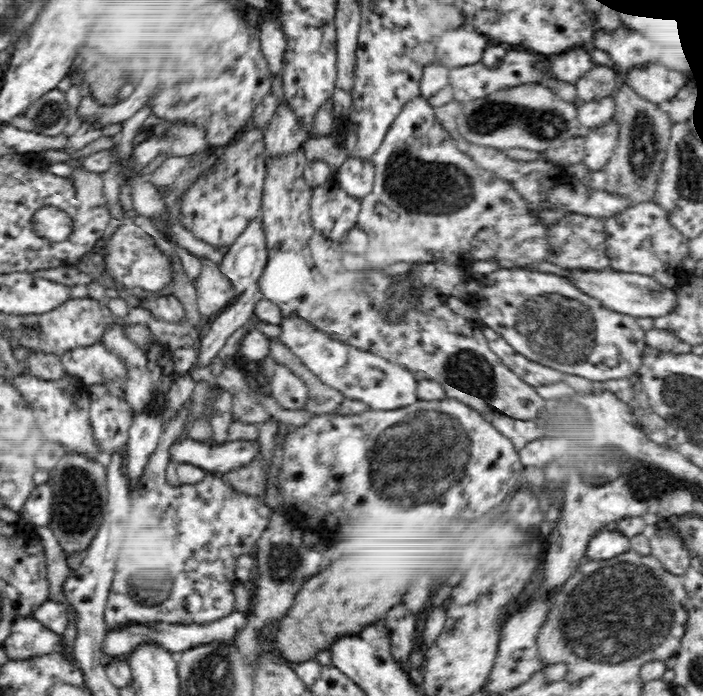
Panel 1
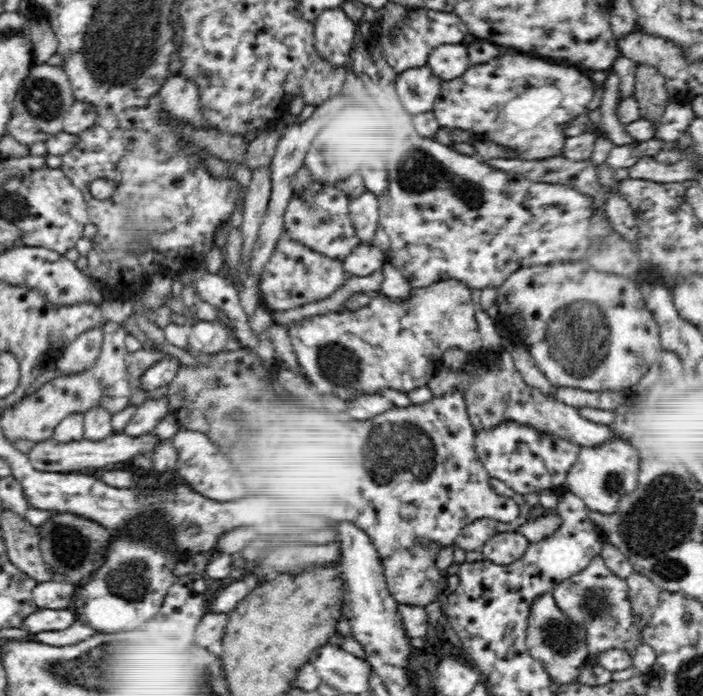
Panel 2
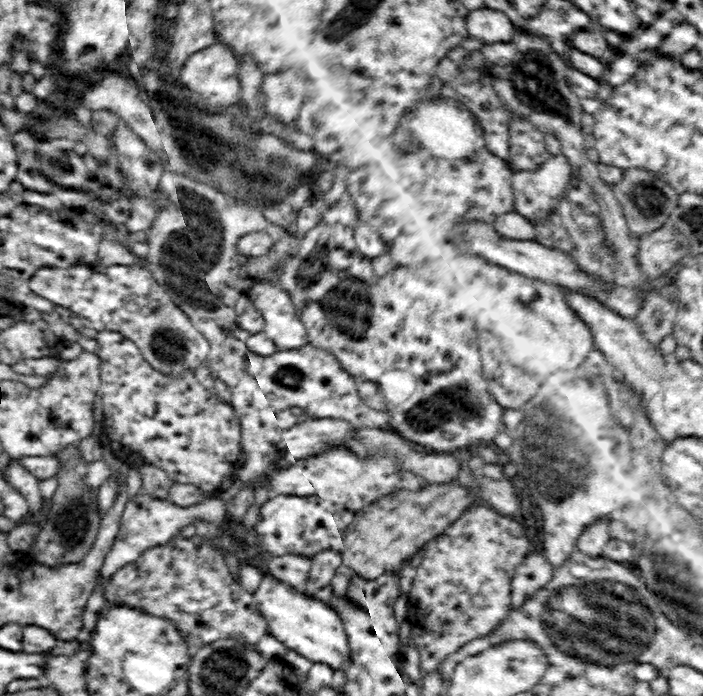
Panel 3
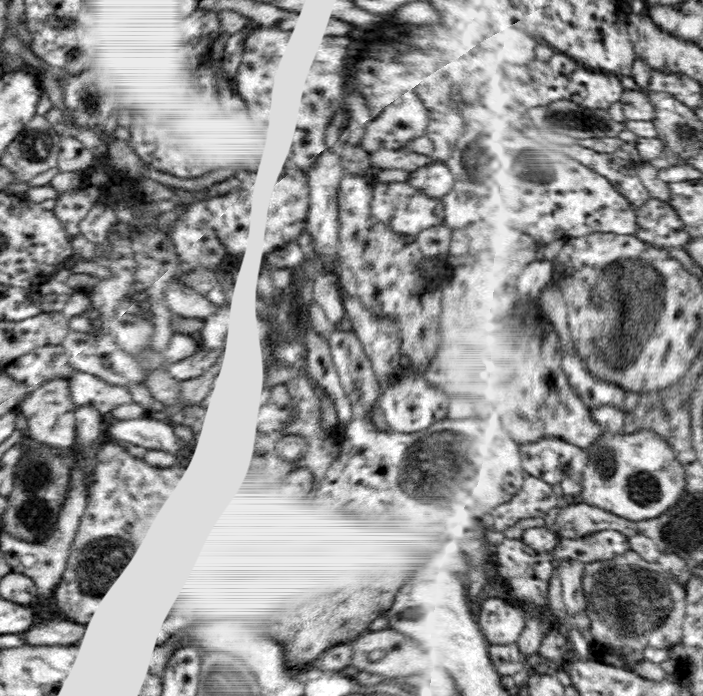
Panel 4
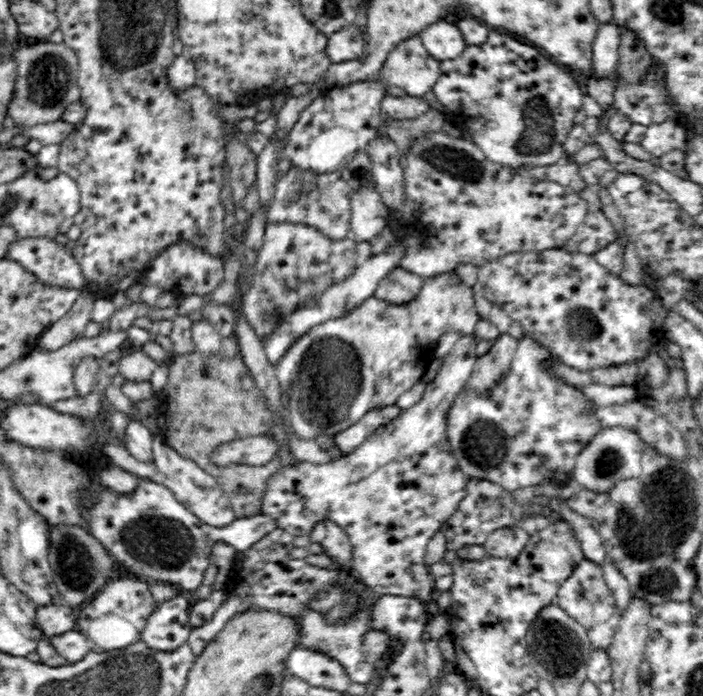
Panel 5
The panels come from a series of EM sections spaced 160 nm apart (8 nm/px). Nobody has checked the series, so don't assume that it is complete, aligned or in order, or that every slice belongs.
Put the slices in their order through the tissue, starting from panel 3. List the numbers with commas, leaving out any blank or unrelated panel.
3, 1, 4, 2, 5

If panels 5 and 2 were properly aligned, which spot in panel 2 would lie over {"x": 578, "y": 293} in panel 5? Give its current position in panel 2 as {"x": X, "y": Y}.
{"x": 580, "y": 301}

